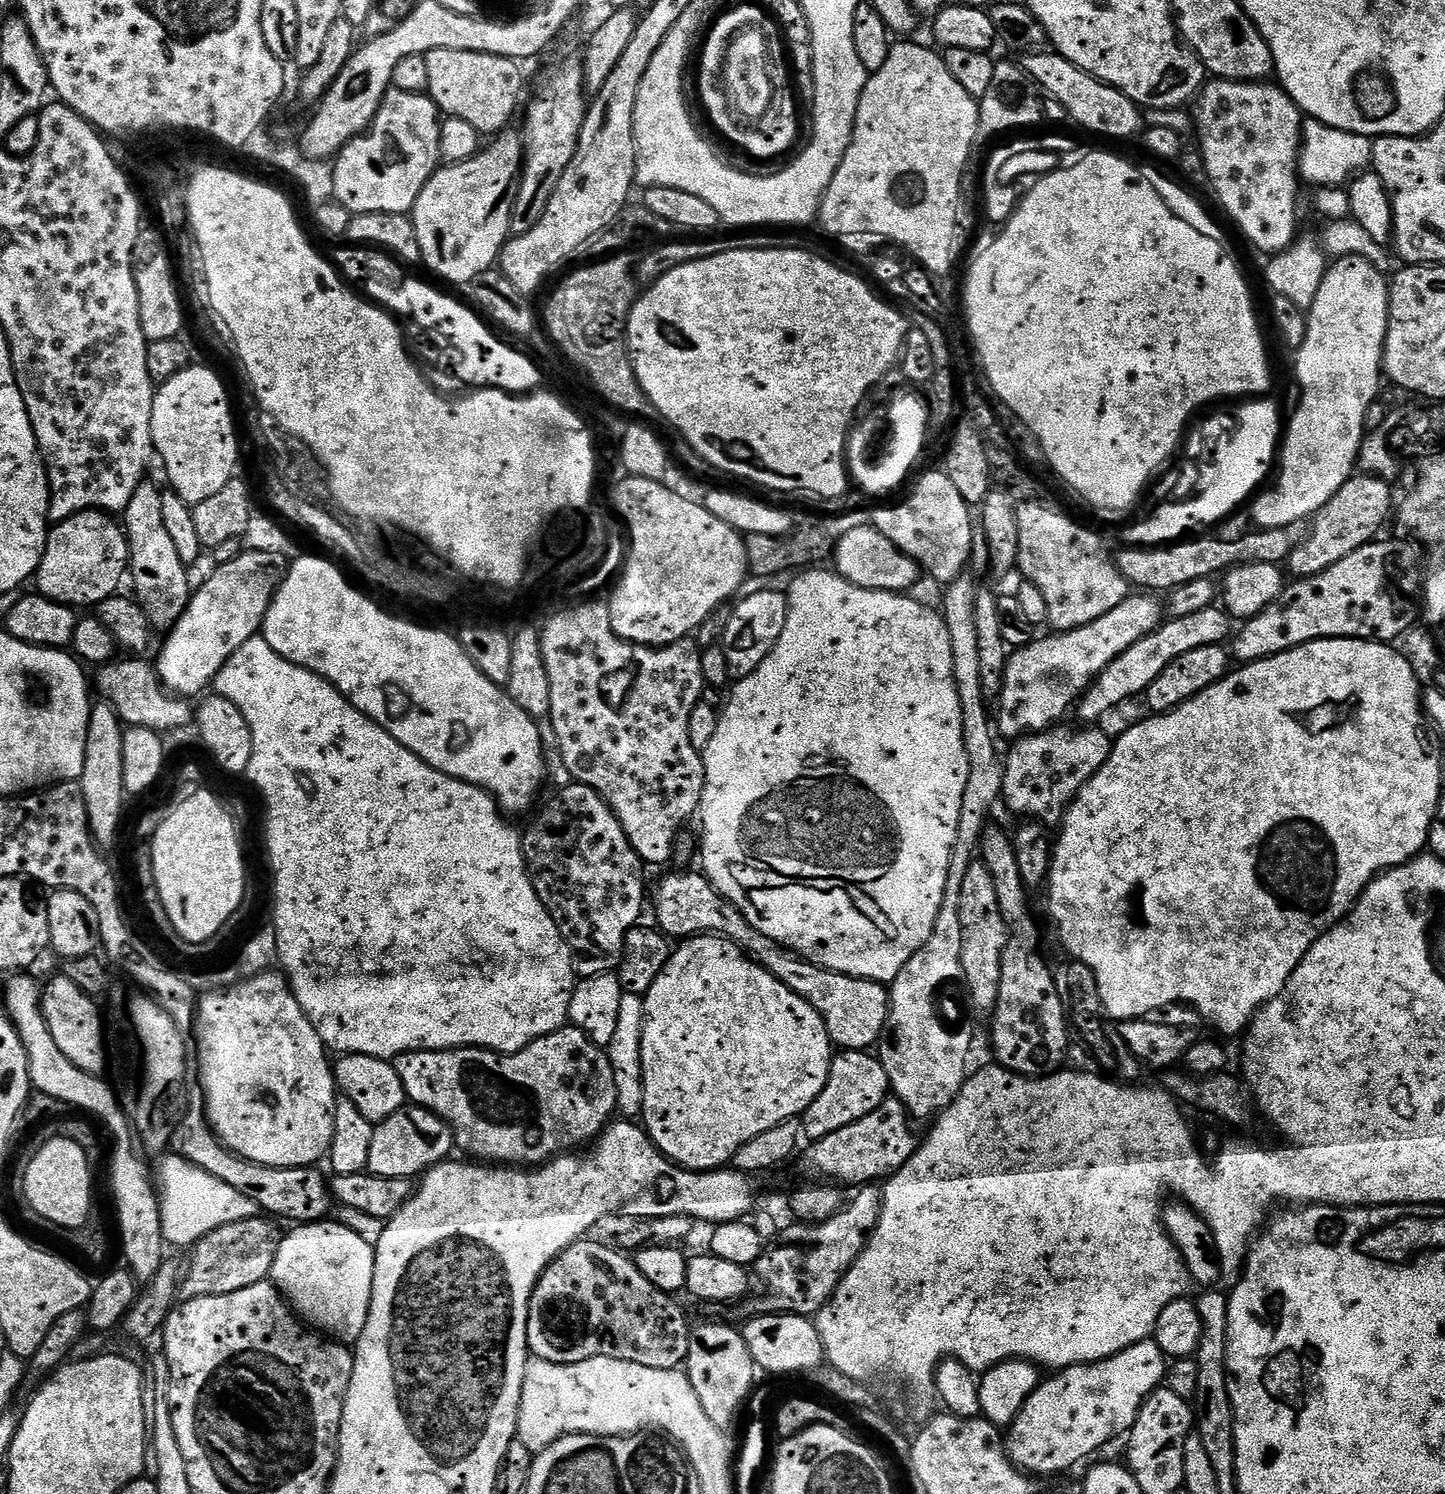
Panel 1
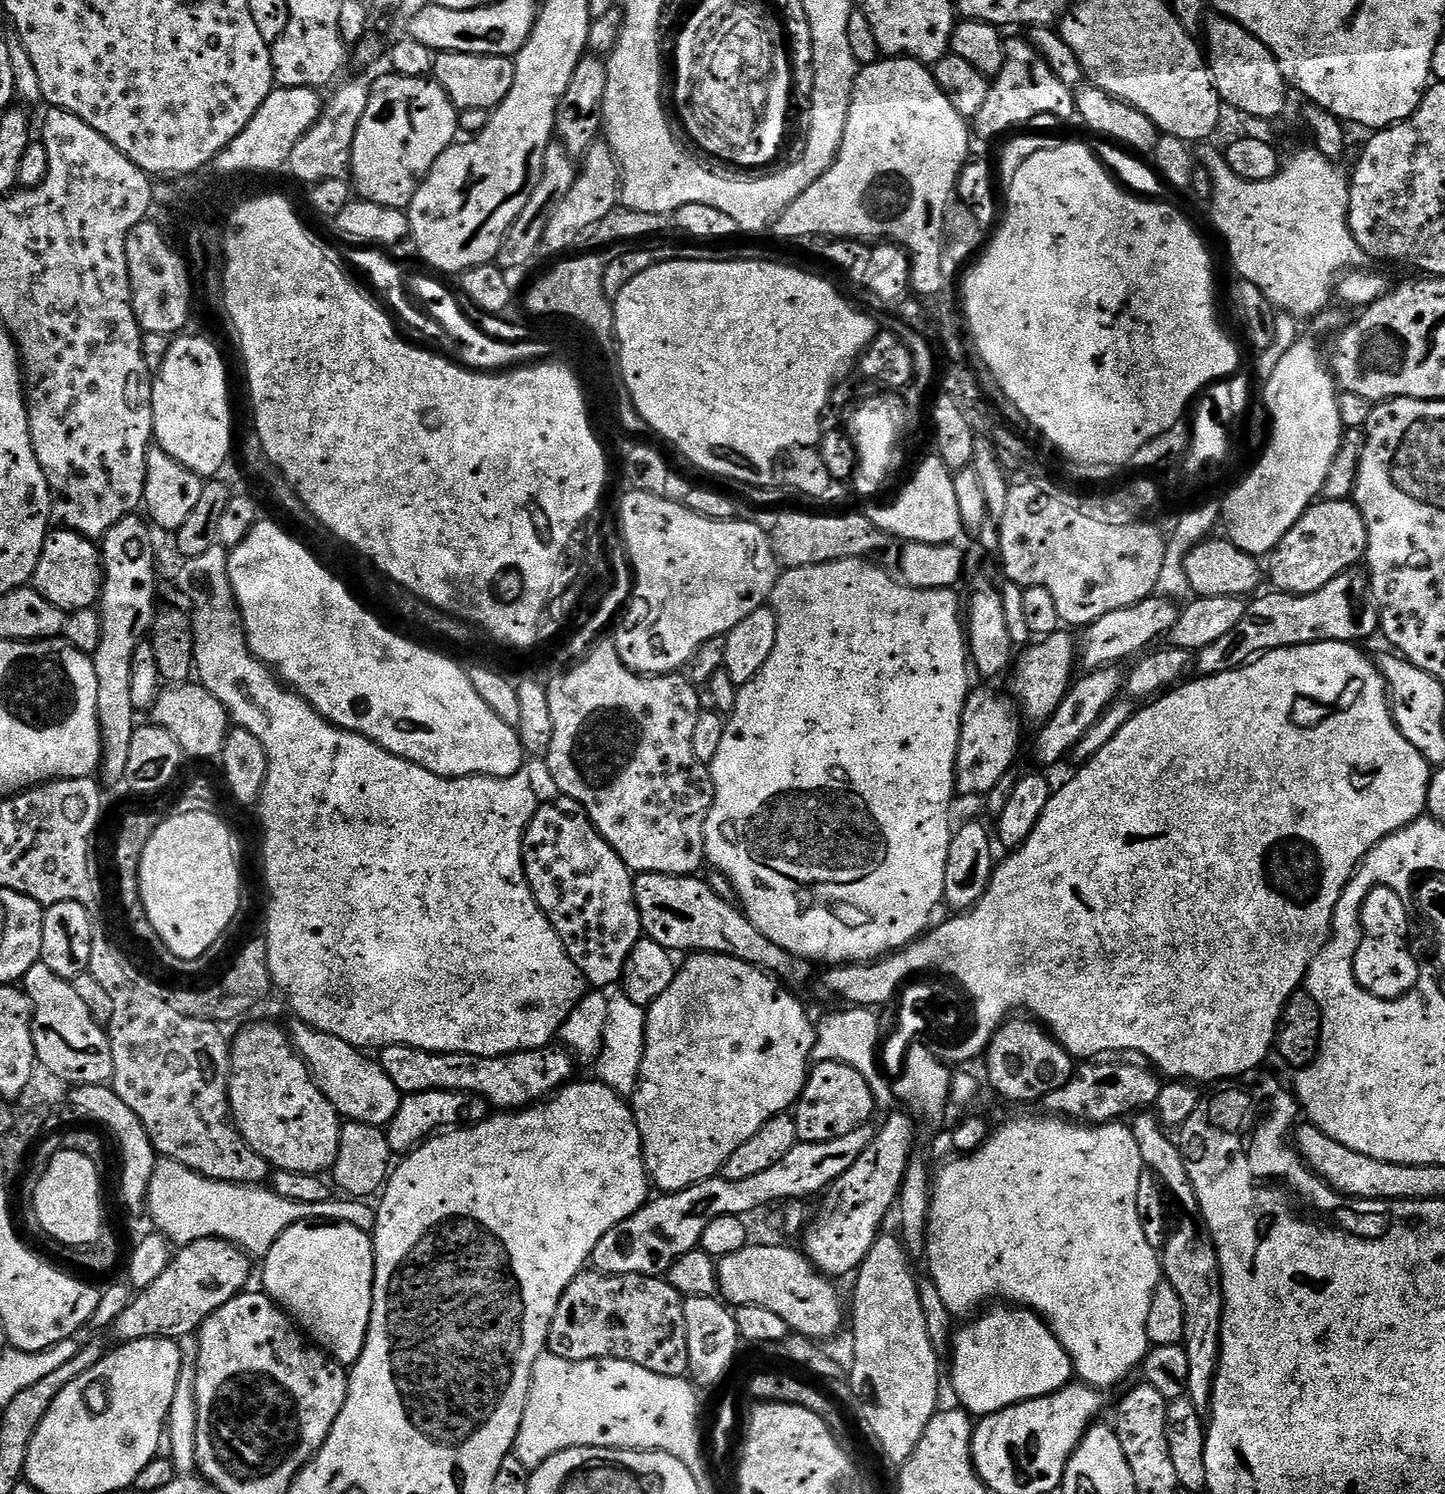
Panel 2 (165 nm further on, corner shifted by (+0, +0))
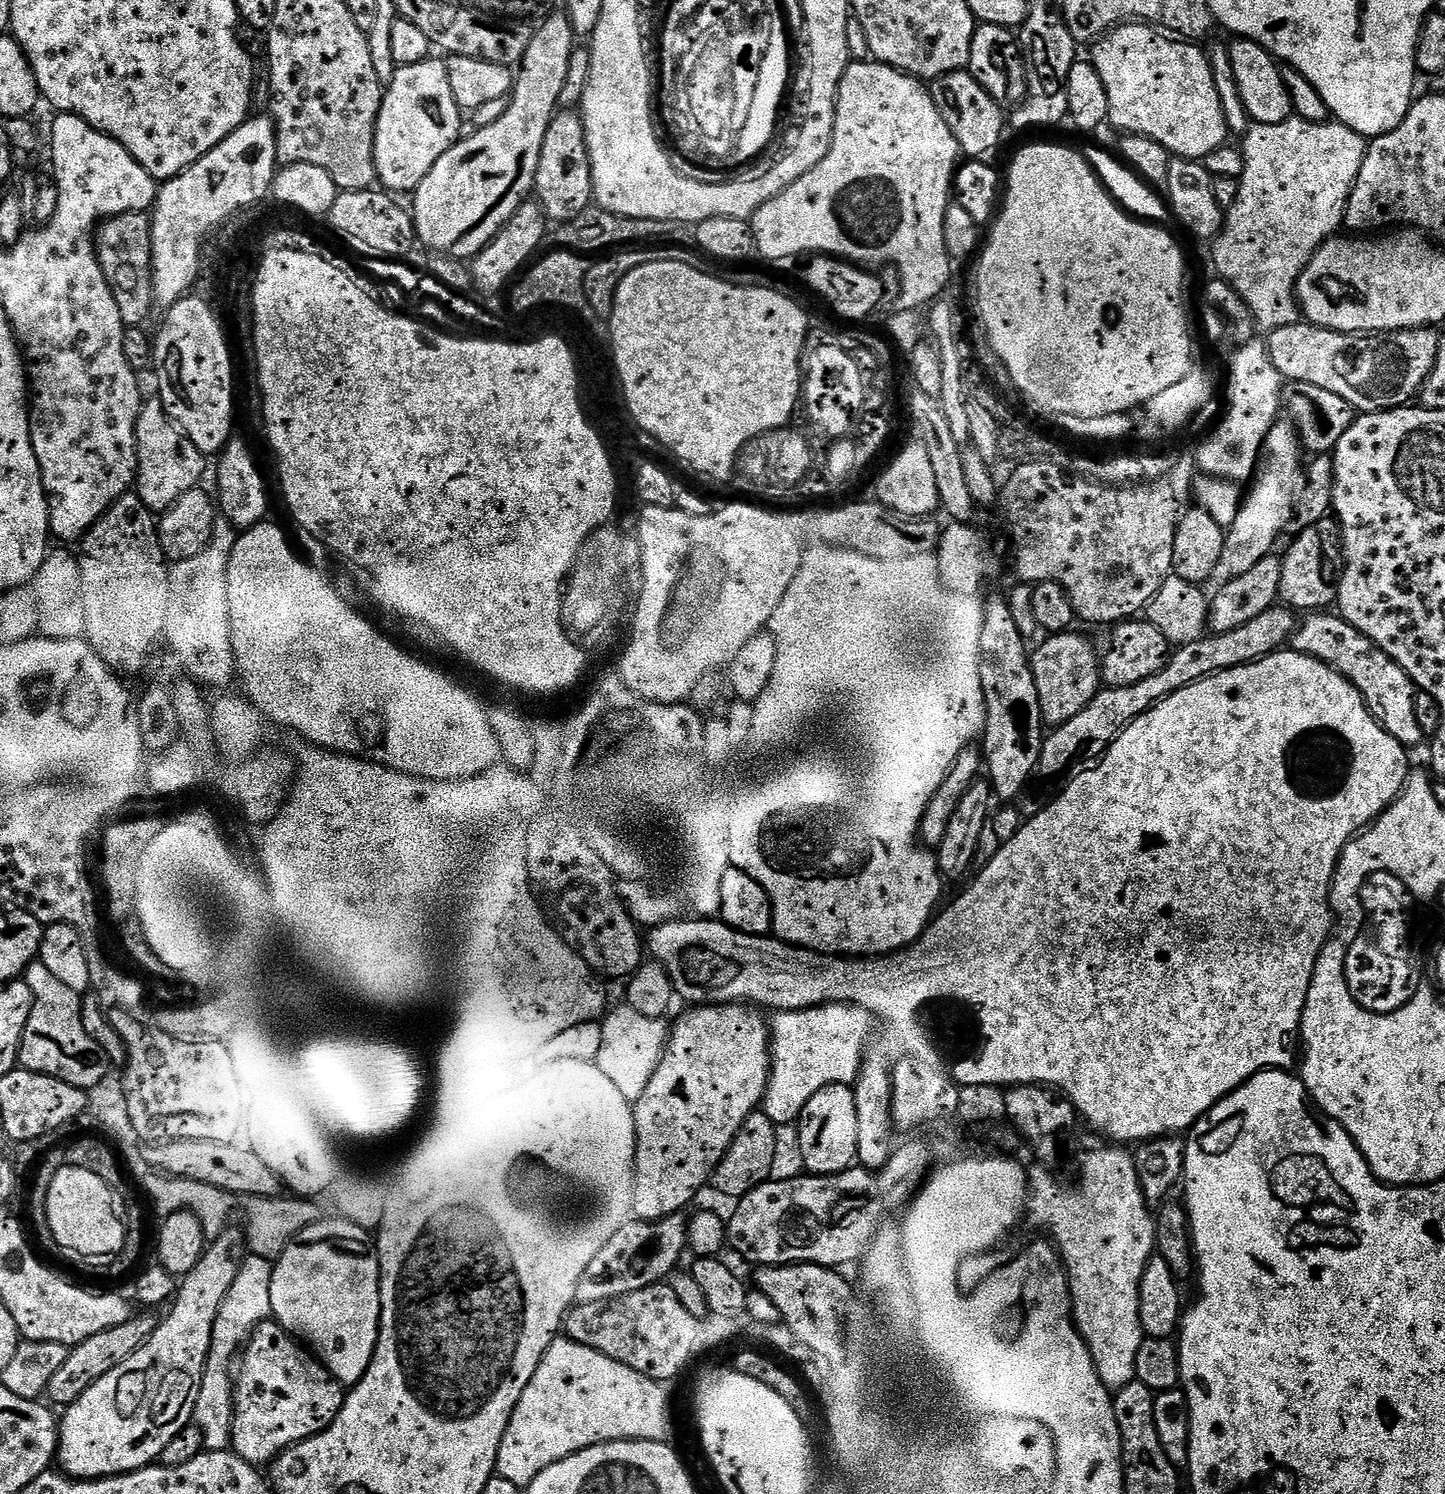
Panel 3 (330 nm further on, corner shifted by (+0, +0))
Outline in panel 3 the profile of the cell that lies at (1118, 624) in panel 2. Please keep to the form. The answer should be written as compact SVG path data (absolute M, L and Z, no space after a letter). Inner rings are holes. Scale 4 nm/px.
M1076 630L1053 632L1043 637L1044 641L1035 649L1031 649L1031 666L1034 685L1038 690L1038 702L1041 703L1043 723L1048 726L1065 724L1074 718L1074 714L1082 714L1086 706L1094 699L1102 687L1100 674L1101 657L1098 648Z

